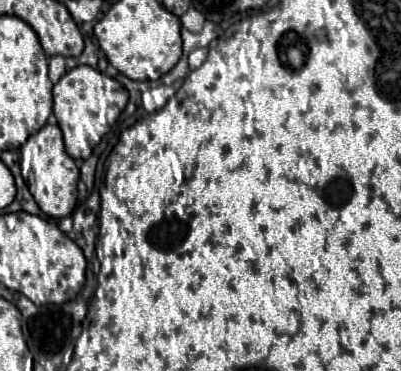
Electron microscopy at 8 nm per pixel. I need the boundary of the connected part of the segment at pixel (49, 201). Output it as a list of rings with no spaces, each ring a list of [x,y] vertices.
[[[45,125],[37,135],[29,137],[27,143],[21,147],[21,175],[25,177],[31,195],[35,197],[37,205],[45,215],[61,219],[73,213],[77,203],[79,167],[65,153],[63,135],[57,125]]]

